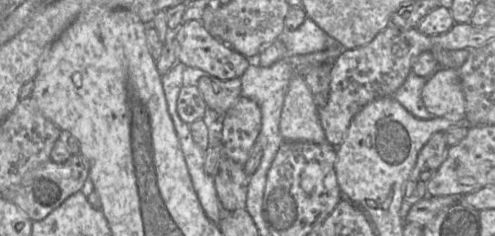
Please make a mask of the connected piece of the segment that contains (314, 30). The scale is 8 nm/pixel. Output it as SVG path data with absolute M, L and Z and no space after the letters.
M311 18L295 30L284 29L279 39L284 43L288 55L305 55L319 52L334 41Z

